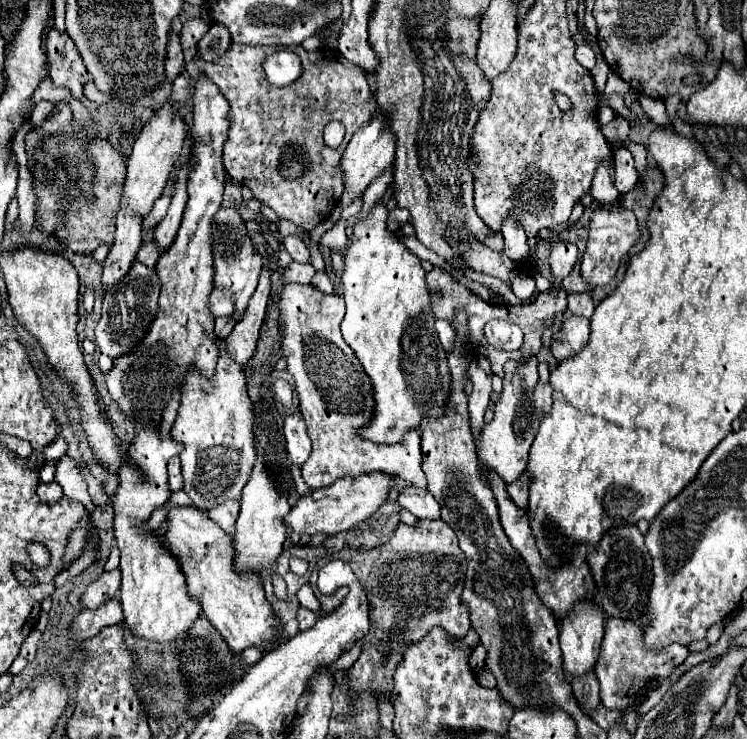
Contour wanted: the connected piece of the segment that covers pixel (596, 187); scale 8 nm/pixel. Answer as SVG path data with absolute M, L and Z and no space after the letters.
M606 162L598 164L590 192L592 192L594 200L602 202L602 204L608 204L608 202L614 204L618 200L618 190L614 188L614 166L610 166Z

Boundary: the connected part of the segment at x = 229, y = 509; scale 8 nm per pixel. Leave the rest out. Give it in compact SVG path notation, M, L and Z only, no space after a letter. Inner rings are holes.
M228 500L222 502L214 508L210 508L206 514L210 520L214 520L224 532L234 534L236 532L236 518L238 518L238 510L240 510L240 502L236 500Z

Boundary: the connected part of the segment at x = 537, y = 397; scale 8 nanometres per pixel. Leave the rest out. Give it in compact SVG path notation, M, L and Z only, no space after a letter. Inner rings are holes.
M538 382L536 392L534 392L534 402L536 402L536 408L540 408L542 412L550 410L550 404L552 404L552 386L550 386L550 382L546 382L546 384Z

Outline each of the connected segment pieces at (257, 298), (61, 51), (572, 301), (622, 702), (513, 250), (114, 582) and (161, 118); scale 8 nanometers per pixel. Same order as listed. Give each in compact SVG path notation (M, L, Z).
M264 258L264 268L260 274L260 282L256 292L252 294L248 308L244 312L244 318L234 326L232 334L226 338L226 350L228 354L240 362L246 364L248 358L252 358L254 348L256 348L256 340L258 340L258 330L262 326L264 320L264 310L268 304L268 296L270 296L270 270L268 270L268 258Z
M52 28L46 40L48 58L50 58L50 74L56 86L66 86L74 94L74 98L84 98L82 88L92 80L92 74L86 72L86 66L78 54L76 44L66 32L58 32Z
M574 292L568 294L568 312L576 316L590 318L594 314L594 300L590 292Z
M608 618L606 632L602 640L600 658L596 660L594 672L600 680L600 700L606 708L618 710L618 708L630 708L636 704L642 688L656 680L666 678L678 664L682 664L688 656L688 650L684 646L668 646L668 650L658 654L648 654L642 644L642 630L632 620L622 618Z
M506 216L504 224L502 224L502 234L504 234L504 252L510 260L520 262L520 258L528 256L528 242L526 242L526 234L522 224L512 218Z
M120 568L104 572L98 582L90 584L82 596L82 608L96 608L108 602L120 588Z
M166 102L162 108L158 108L154 112L150 122L146 126L142 126L142 130L132 146L132 154L128 156L122 204L132 206L132 210L136 210L140 216L146 216L150 212L156 198L160 198L170 172L174 170L174 164L182 152L186 136L188 136L188 126L170 102Z

